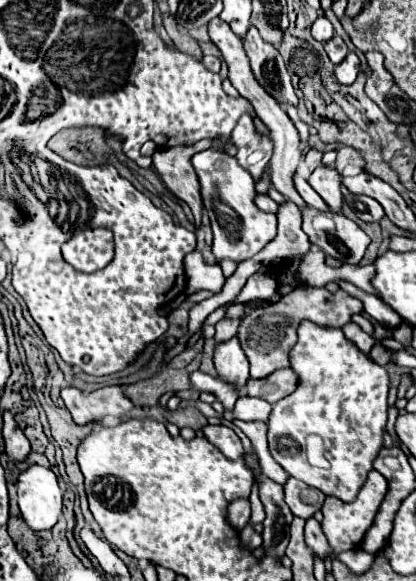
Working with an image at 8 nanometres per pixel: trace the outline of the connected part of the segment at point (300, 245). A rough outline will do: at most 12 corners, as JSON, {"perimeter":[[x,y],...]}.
{"perimeter":[[279,206],[277,236],[231,278],[247,280],[273,258],[309,252],[297,206]]}

